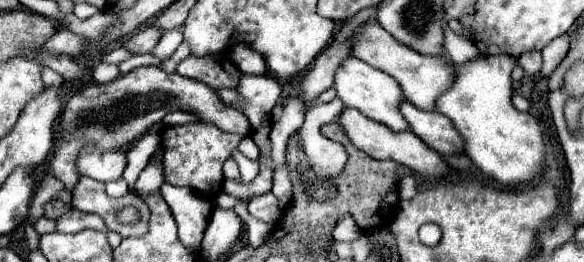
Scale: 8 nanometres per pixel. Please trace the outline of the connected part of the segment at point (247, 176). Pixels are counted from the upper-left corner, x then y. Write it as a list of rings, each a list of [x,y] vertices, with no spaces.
[[[239,151],[233,153],[233,159],[235,159],[237,165],[239,165],[241,181],[243,181],[243,183],[251,183],[251,181],[255,179],[255,175],[259,173],[259,165],[257,165],[257,161],[251,161],[251,159],[243,157]]]

